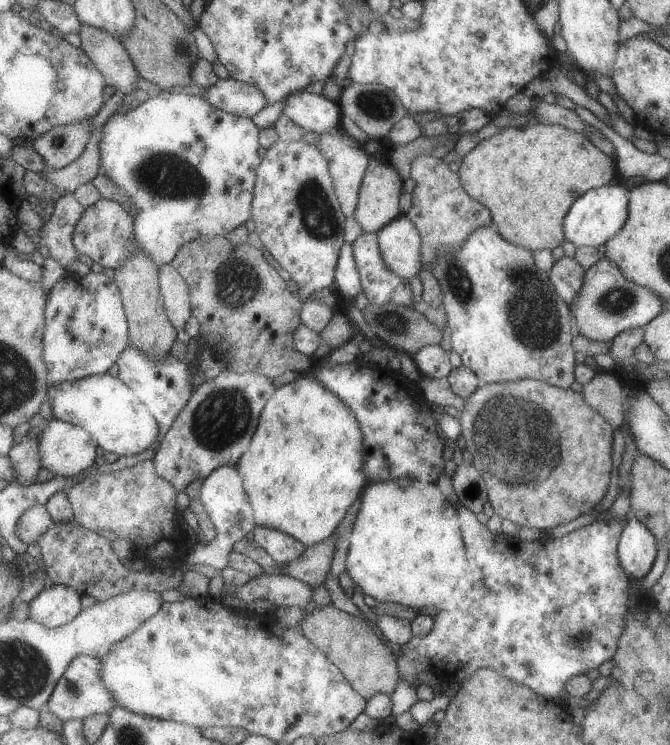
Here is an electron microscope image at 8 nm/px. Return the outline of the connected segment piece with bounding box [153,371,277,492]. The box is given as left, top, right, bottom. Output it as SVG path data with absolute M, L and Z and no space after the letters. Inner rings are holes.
M231 371L221 372L217 378L196 387L153 457L159 476L174 484L177 492L185 492L194 480L205 480L222 466L237 466L249 450L263 409L276 390L273 379L264 374Z

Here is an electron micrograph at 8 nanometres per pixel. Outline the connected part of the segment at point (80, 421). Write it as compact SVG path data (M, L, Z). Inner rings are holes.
M105 373L53 384L49 388L48 399L53 404L55 419L86 428L102 450L118 456L137 456L157 446L161 428L154 413L119 376Z

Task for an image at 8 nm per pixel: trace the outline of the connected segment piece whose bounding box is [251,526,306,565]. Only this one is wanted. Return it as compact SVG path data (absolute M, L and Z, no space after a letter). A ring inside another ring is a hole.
M258 526L251 536L281 565L301 558L306 546L283 530Z

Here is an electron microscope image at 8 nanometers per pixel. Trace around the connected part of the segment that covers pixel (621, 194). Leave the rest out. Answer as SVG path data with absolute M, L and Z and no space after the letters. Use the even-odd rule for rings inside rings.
M615 180L607 185L592 188L573 201L563 218L564 240L576 248L586 246L597 248L617 234L627 220L627 195L621 181Z

